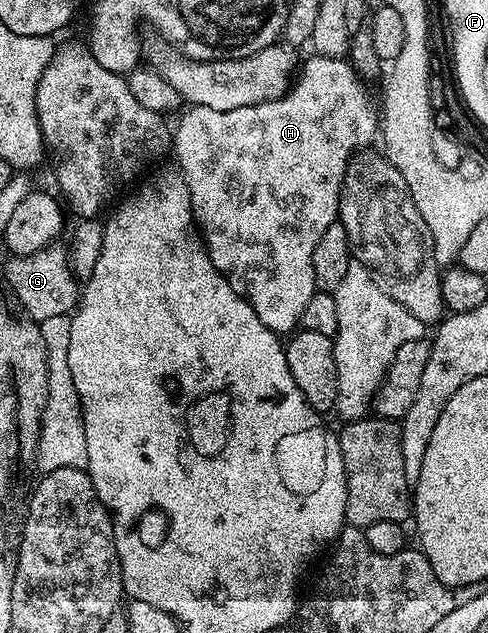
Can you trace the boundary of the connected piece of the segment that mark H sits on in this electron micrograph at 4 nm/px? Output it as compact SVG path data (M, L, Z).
M310 54L310 59L300 64L291 86L285 94L277 99L268 99L255 105L247 105L243 109L231 109L230 111L216 111L206 107L190 106L189 112L177 123L177 131L171 135L171 151L177 154L176 166L182 177L187 181L187 189L191 193L191 209L193 210L193 222L199 232L208 251L215 269L255 309L259 321L267 325L279 337L288 336L298 330L301 322L301 314L311 301L311 297L318 291L315 281L315 265L313 254L315 245L319 245L319 237L327 233L327 229L333 223L338 222L341 209L341 190L345 184L345 170L349 168L349 160L362 149L368 148L373 138L379 135L379 107L373 104L369 91L365 88L366 80L361 78L348 58L334 57L331 55Z

